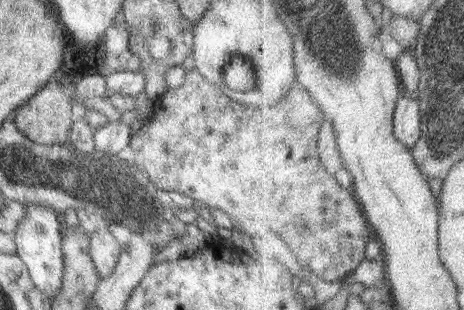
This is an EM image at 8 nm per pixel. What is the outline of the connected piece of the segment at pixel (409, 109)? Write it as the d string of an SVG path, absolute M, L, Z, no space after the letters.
M407 94L400 100L397 109L395 134L412 149L422 139L423 126L420 97Z

